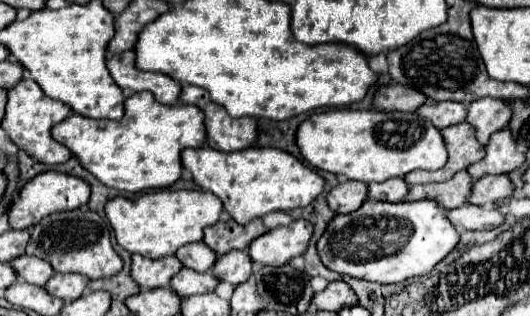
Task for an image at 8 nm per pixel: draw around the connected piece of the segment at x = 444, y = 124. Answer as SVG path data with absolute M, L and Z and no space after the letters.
M424 102L420 110L416 110L418 116L430 120L436 128L448 128L452 124L460 124L466 118L466 106L460 102Z

